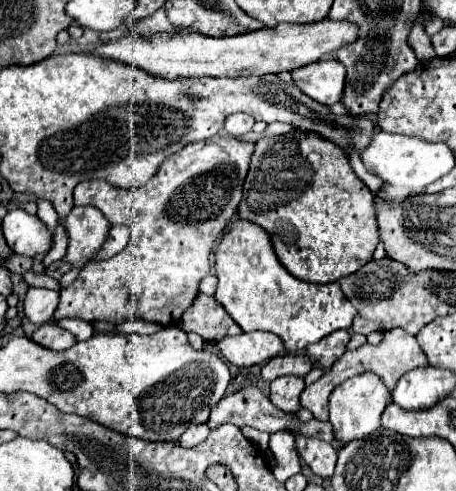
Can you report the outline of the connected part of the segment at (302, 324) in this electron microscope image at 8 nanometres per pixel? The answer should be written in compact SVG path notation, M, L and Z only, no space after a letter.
M237 220L229 234L223 236L217 254L215 254L215 272L219 278L219 286L215 292L215 298L219 304L229 312L229 316L241 326L243 332L255 332L265 330L279 336L285 344L287 352L303 352L309 344L319 342L321 338L329 336L335 330L347 330L355 318L353 304L345 298L345 294L339 288L339 282L331 284L309 284L301 282L295 276L291 276L277 260L271 248L271 238L267 232L247 220Z

